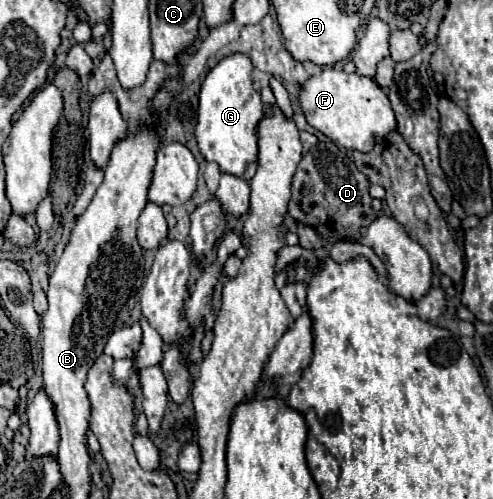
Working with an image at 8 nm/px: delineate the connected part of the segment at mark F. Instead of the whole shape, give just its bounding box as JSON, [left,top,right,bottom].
[300,67,396,153]

